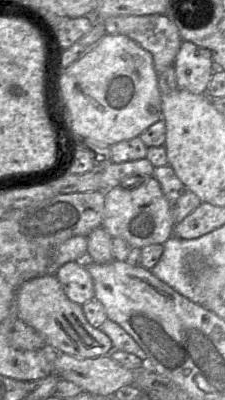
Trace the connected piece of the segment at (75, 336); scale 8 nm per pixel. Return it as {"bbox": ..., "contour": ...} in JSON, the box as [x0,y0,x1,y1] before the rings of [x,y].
{"bbox":[16,274,111,358],"contour":[[[46,274],[24,282],[16,289],[17,317],[37,330],[45,339],[50,351],[77,358],[96,358],[110,355],[111,339],[86,319],[82,305],[71,301],[55,274]]]}

